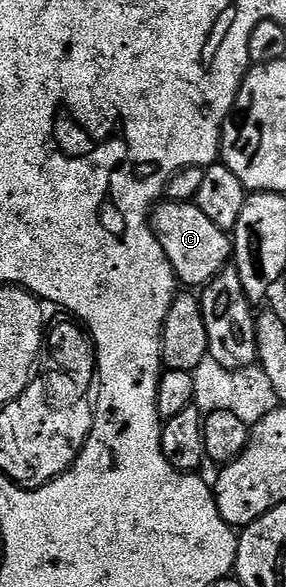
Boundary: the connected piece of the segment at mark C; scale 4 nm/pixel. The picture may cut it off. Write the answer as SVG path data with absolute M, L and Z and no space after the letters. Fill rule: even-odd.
M162 201L153 207L151 225L182 287L204 287L206 282L210 282L218 272L230 265L233 253L230 235L219 228L219 224L211 224L211 219L199 212L193 202Z

